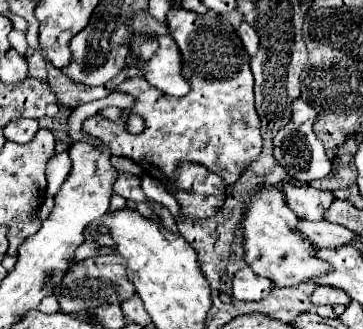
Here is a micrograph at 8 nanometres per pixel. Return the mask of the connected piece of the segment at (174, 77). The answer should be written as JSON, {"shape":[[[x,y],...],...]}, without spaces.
{"shape":[[[158,35],[156,43],[158,43],[158,49],[148,61],[134,57],[136,67],[144,73],[144,79],[152,87],[160,89],[162,93],[172,97],[186,95],[190,91],[190,83],[180,75],[182,61],[180,61],[180,51],[176,43],[172,41],[170,35]]]}

